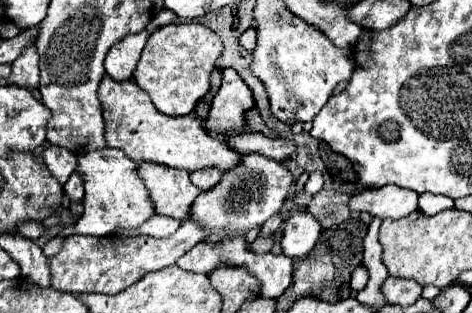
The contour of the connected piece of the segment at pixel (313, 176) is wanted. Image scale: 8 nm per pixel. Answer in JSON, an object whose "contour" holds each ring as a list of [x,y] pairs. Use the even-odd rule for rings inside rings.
{"contour":[[[311,172],[309,180],[305,184],[305,192],[311,194],[311,196],[315,196],[321,188],[323,188],[323,174],[321,172]]]}

